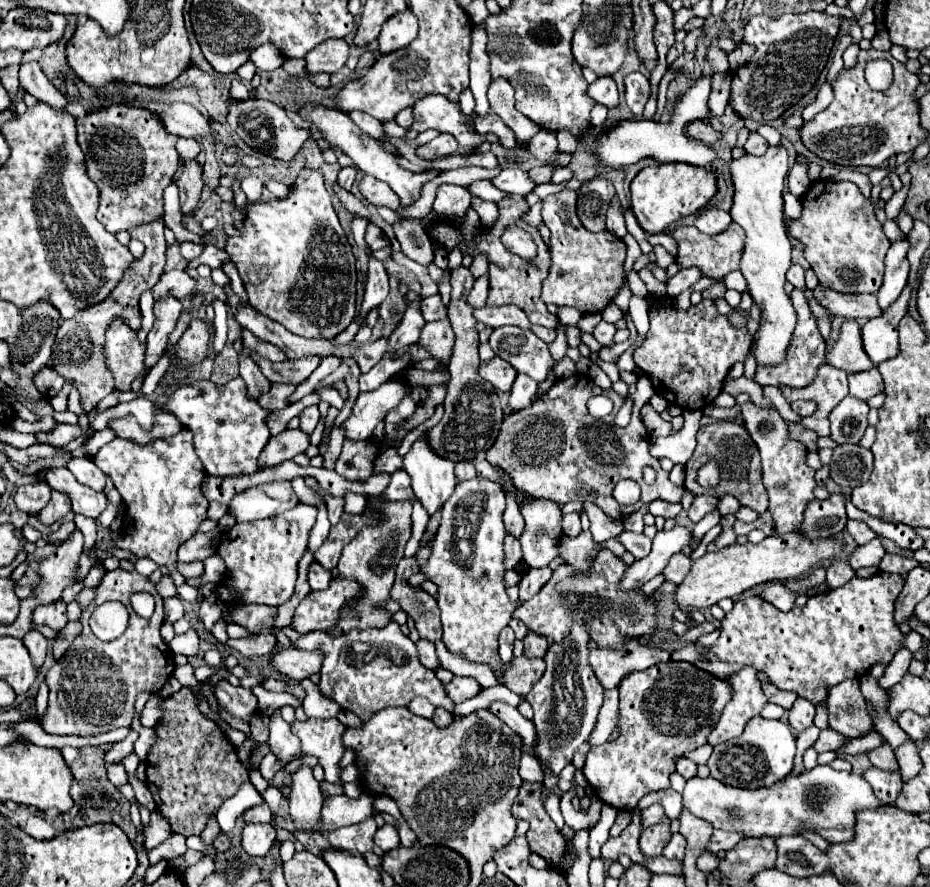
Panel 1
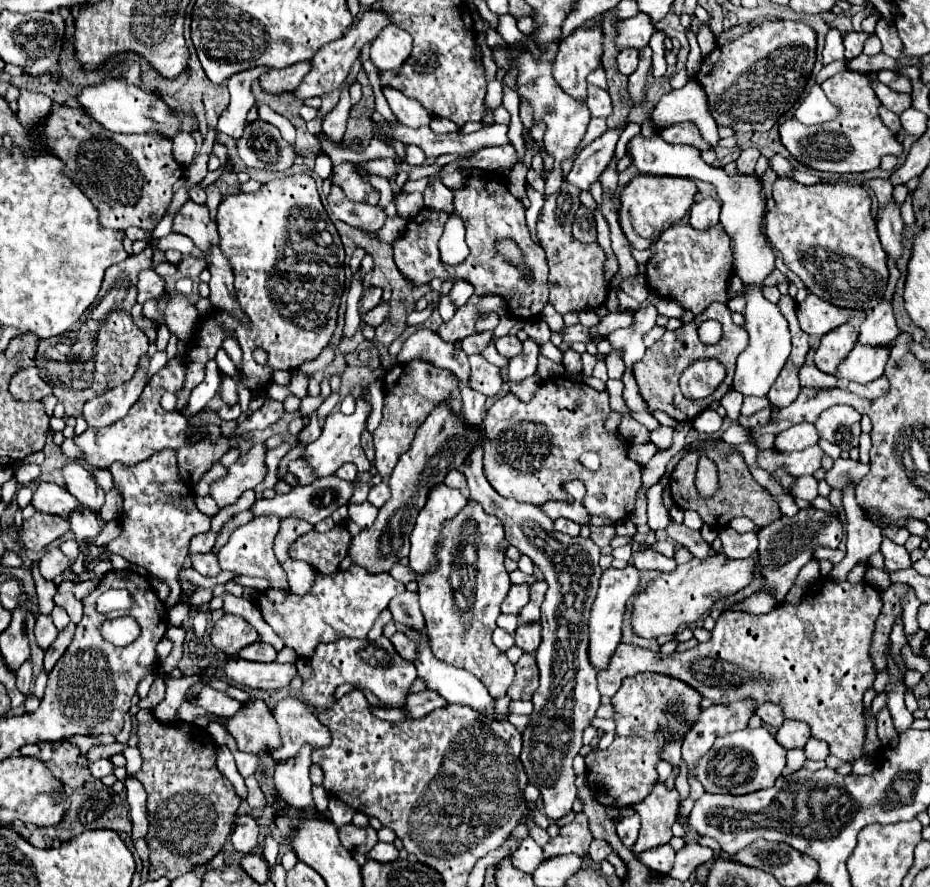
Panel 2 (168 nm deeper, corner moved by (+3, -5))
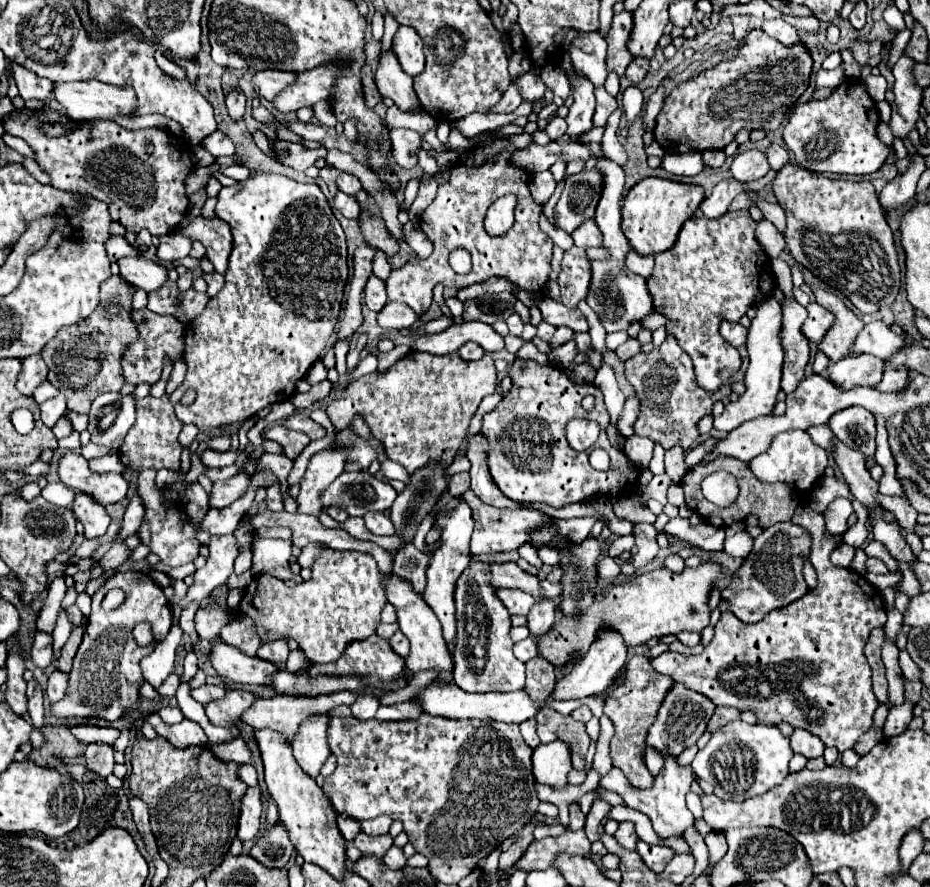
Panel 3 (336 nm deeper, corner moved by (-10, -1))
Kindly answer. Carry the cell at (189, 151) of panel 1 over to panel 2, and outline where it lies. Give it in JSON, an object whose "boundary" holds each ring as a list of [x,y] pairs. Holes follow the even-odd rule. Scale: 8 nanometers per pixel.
{"boundary":[[[179,133],[179,135],[173,137],[173,157],[183,167],[191,165],[193,157],[195,157],[195,149],[197,149],[197,143],[195,143],[191,133]]]}

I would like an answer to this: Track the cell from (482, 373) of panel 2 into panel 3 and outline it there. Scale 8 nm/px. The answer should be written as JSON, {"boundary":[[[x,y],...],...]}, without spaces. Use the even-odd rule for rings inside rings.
{"boundary":[[[410,351],[386,375],[370,373],[352,381],[342,397],[326,407],[326,413],[338,429],[346,429],[352,417],[360,413],[370,425],[372,435],[382,441],[388,459],[414,473],[428,461],[442,461],[446,465],[454,461],[480,401],[494,393],[496,387],[498,371],[490,355],[478,361],[462,361],[458,353],[440,357]]]}

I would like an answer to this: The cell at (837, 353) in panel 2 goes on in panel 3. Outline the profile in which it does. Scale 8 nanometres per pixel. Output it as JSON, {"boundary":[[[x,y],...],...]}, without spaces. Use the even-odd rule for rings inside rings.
{"boundary":[[[812,289],[814,297],[820,305],[824,305],[828,311],[836,315],[834,325],[828,329],[826,337],[820,341],[818,349],[834,363],[844,357],[852,355],[854,341],[858,333],[864,329],[864,321],[856,317],[854,311],[850,311],[834,293],[828,293],[824,289]]]}

